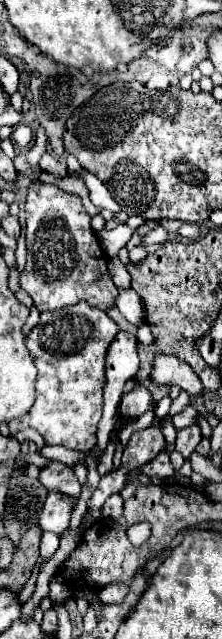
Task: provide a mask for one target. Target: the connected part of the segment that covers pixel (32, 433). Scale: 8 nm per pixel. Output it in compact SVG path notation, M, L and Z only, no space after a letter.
M28 428L22 432L18 432L16 434L16 439L18 439L18 441L20 443L24 443L24 441L28 441L28 440L33 441L37 445L38 453L40 453L40 451L46 445L42 435L40 435L40 433L38 433L38 431L36 431L35 429L32 429L32 428Z

